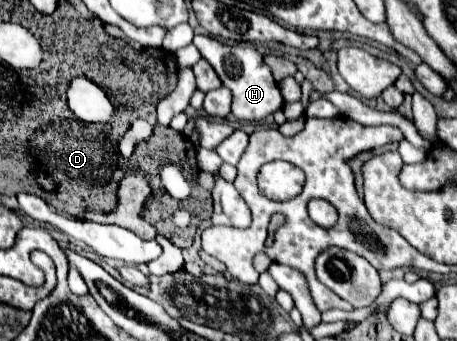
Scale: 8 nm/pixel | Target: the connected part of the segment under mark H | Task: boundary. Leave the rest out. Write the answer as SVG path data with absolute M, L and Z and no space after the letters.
M196 35L194 45L200 51L202 59L206 59L212 65L222 85L232 91L232 115L238 121L260 121L284 107L284 99L280 95L280 89L270 69L266 67L266 63L262 61L262 55L252 45L246 45L246 43L226 45L208 35Z

